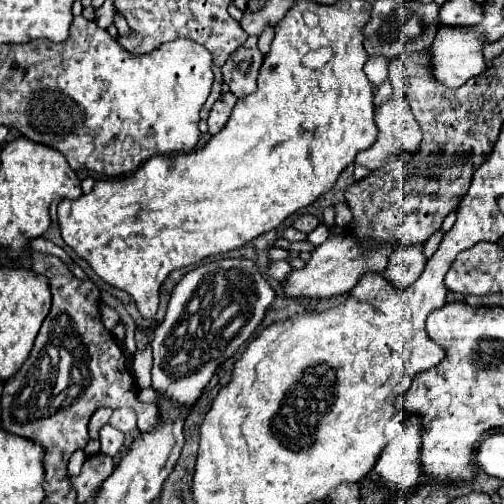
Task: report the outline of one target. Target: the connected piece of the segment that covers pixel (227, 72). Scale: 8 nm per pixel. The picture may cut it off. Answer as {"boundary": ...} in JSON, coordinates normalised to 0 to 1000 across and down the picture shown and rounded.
{"boundary":[[[474,93],[442,129],[442,161],[454,169],[458,185],[486,192],[510,177],[510,149],[522,125],[522,105],[514,97]]]}

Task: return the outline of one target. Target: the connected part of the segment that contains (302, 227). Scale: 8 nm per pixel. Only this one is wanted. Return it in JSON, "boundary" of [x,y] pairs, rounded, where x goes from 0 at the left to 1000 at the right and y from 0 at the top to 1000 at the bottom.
{"boundary":[[[601,427],[601,431],[593,431],[593,435],[581,442],[581,450],[585,450],[589,458],[601,458],[601,462],[617,462],[629,446],[633,446],[633,438],[629,438],[621,427]]]}

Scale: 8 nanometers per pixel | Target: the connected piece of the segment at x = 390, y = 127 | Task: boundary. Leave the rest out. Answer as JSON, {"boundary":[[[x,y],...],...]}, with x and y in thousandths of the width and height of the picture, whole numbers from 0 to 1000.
{"boundary":[[[784,117],[772,125],[772,161],[780,169],[776,196],[744,216],[744,248],[752,256],[748,280],[732,296],[716,300],[704,315],[704,323],[720,327],[736,339],[752,335],[772,308],[792,308],[792,304],[815,308],[815,304],[823,304],[823,296],[831,292],[831,280],[835,280],[835,252],[823,240],[823,232],[815,228],[815,212],[812,212],[812,196],[808,196],[808,153],[796,141],[796,117]]]}

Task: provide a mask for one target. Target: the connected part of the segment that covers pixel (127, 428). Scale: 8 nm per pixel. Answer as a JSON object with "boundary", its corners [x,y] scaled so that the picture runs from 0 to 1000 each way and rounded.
{"boundary":[[[240,808],[240,812],[228,812],[220,831],[216,831],[216,843],[244,855],[244,859],[260,859],[268,847],[272,847],[272,827],[268,827],[268,815],[260,808]]]}

